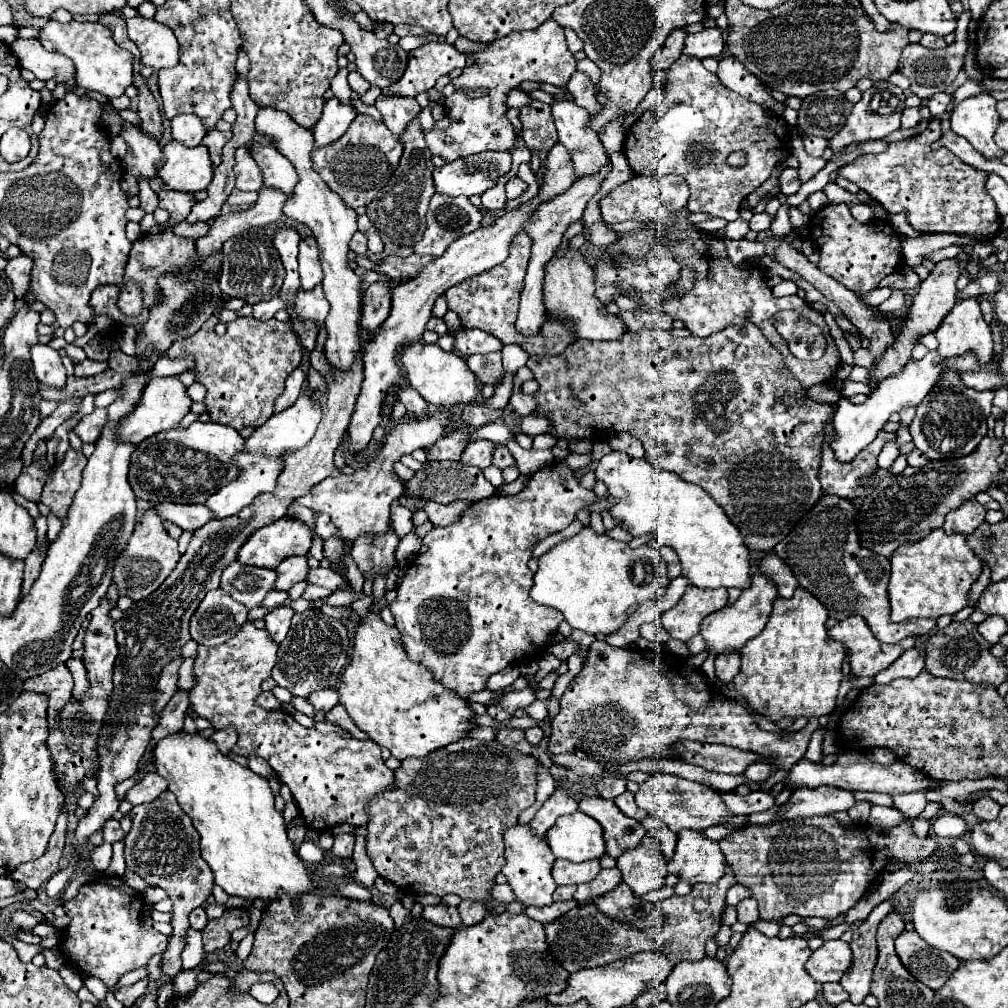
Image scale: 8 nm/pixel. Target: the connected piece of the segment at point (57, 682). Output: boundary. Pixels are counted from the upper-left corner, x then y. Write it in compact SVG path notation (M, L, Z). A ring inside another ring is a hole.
M59 664L51 672L45 672L43 676L25 680L23 688L29 692L39 692L49 696L49 726L59 728L59 712L71 700L71 690L73 690L73 678L67 666Z

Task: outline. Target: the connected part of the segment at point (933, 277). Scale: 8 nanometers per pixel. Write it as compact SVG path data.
M947 258L947 260L937 262L935 268L929 272L929 276L921 282L919 292L917 292L917 296L915 296L915 300L913 300L913 306L911 306L911 310L909 310L909 316L905 318L905 322L903 322L903 326L901 326L901 334L899 334L897 342L895 342L891 348L887 348L883 360L879 360L879 362L871 368L871 378L873 378L875 384L877 384L879 380L891 376L891 374L897 374L897 372L903 368L903 364L907 364L907 360L911 358L911 350L913 350L913 346L917 344L917 338L919 338L921 334L935 332L935 330L937 330L937 326L941 324L941 320L947 316L947 312L953 308L953 304L955 304L955 300L957 300L957 298L955 298L955 292L957 292L955 282L957 282L957 278L959 278L959 260L957 260L957 258Z

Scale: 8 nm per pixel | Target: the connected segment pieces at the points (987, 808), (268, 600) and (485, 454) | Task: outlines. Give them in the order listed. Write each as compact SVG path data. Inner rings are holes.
M987 796L979 798L979 800L973 804L973 812L975 812L975 816L979 816L981 820L995 820L997 814L999 814L999 810L1001 810L1001 806L999 806L995 800L987 798Z
M279 590L271 591L263 600L262 607L267 609L275 609L281 604L287 604L289 602L289 592L279 592Z
M477 440L477 442L471 442L463 454L461 454L461 462L463 464L469 464L469 466L475 466L479 470L491 466L491 456L493 456L493 448L495 444L489 442L489 440Z

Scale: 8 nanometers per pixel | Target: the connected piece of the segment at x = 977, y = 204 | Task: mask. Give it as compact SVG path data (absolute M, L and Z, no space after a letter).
M931 118L929 126L907 140L891 142L879 154L861 154L837 170L839 176L857 184L873 196L889 214L905 214L917 232L953 232L989 240L1001 228L995 202L985 194L987 172L963 164L947 148L933 148L941 138L941 120Z

